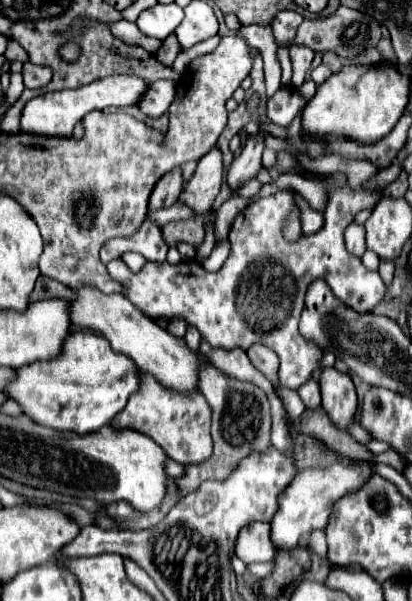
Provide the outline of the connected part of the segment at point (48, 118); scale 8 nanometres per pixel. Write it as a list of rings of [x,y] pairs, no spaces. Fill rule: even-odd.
[[[111,75],[103,77],[99,81],[93,81],[85,87],[79,89],[67,89],[67,91],[57,91],[57,93],[47,93],[33,97],[31,101],[25,103],[25,109],[21,113],[21,131],[25,133],[35,133],[35,135],[71,135],[73,127],[77,121],[81,121],[87,111],[93,109],[107,109],[107,107],[123,107],[131,105],[137,101],[141,91],[145,89],[145,81],[133,75]]]

